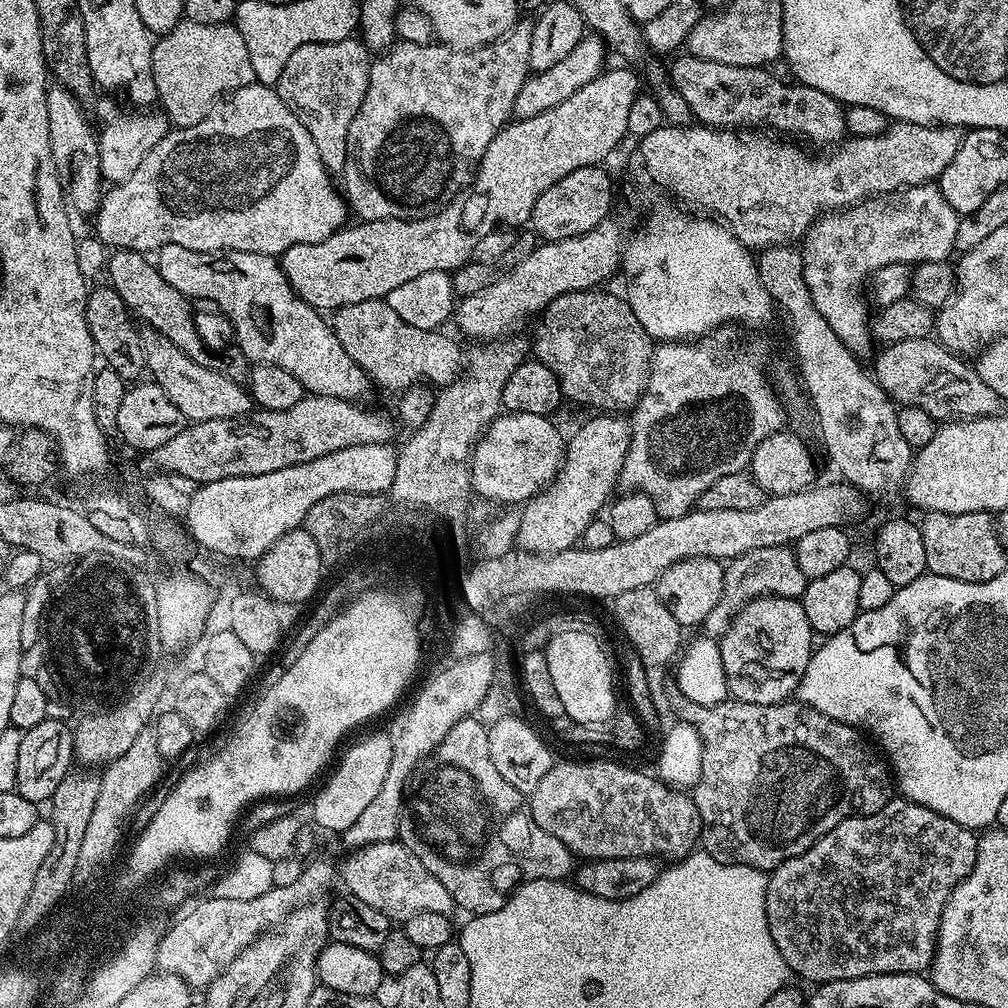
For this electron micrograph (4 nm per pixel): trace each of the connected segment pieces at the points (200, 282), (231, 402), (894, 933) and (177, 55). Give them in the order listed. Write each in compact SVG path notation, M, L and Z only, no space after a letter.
M165 244L159 249L154 263L160 269L162 278L184 296L193 301L213 300L216 307L230 318L236 331L235 347L244 351L244 357L252 364L273 364L290 370L298 382L302 382L305 393L313 396L329 396L343 400L359 401L370 389L368 375L352 361L350 354L332 333L331 323L324 320L317 309L296 296L296 291L284 277L280 261L275 256L263 256L253 252L199 252L186 250L186 246Z
M153 328L143 329L140 341L146 354L147 371L152 372L151 379L164 391L166 398L182 410L185 421L221 420L222 418L244 418L253 411L251 395L244 384L226 378L226 374L218 374L218 370L210 370L198 362L190 354L178 350L170 338Z
M893 798L882 810L869 816L851 816L843 820L834 830L830 830L821 840L814 842L802 854L784 860L772 869L766 886L766 922L770 926L770 938L778 946L778 954L787 962L789 969L804 980L813 980L813 985L833 984L839 980L853 980L863 976L895 976L898 972L924 974L931 969L936 953L936 935L940 929L942 910L958 882L970 874L976 861L976 842L978 836L973 829L962 826L926 806L912 800Z
M186 19L153 43L152 77L159 107L178 128L202 122L202 118L206 118L221 97L256 79L254 66L250 66L246 42L242 42L242 34L235 23L202 26L202 22Z

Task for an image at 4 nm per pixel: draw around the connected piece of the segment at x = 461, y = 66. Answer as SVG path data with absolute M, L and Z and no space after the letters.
M517 22L511 30L504 32L494 42L482 44L478 48L452 47L444 42L415 44L414 42L400 40L392 44L387 50L381 51L371 61L368 69L366 96L362 98L362 104L358 106L358 114L354 114L354 122L350 126L350 134L348 135L349 156L346 158L342 173L342 179L344 179L345 184L345 188L342 188L343 195L346 197L351 211L355 215L356 212L360 215L357 217L361 221L415 220L417 216L427 213L433 206L439 205L449 194L459 193L471 181L476 170L476 165L479 164L486 146L490 144L490 138L494 138L494 134L498 134L500 129L509 123L510 117L513 115L512 106L514 98L518 94L518 90L521 89L521 86L524 85L524 81L530 75L528 63L530 62L531 37L532 24Z

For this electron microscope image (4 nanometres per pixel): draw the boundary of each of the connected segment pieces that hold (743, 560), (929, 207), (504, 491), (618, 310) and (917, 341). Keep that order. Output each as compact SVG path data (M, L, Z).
M783 544L762 546L741 556L735 556L733 560L724 564L722 598L718 602L718 606L714 606L714 610L710 610L710 614L704 620L703 631L713 638L719 638L727 632L733 616L757 596L800 598L803 597L808 582L802 574L802 570L798 570L795 551Z
M929 182L900 188L896 192L886 192L882 196L873 196L863 200L861 204L852 205L851 208L829 211L813 222L802 238L806 286L809 287L814 306L849 351L862 354L867 350L868 343L873 343L874 340L870 331L870 304L865 298L866 285L872 273L891 264L915 266L925 260L947 261L948 255L953 255L954 252L954 234L958 234L959 221L960 216L950 206L950 202L942 198L939 187Z
M504 412L488 425L485 434L473 448L471 466L471 482L473 491L480 496L504 504L523 505L524 501L536 495L560 469L566 447L565 437L562 438L559 427L552 423L549 428L536 428L536 420L542 419L538 414L522 414L521 412Z
M605 290L567 292L551 300L543 309L544 321L536 332L535 359L540 360L558 378L561 393L576 404L589 404L592 410L631 409L640 399L648 379L652 362L654 341L642 330L642 322L634 318L627 299L623 295L611 296Z
M914 338L881 349L876 356L874 379L897 405L926 410L937 422L973 420L976 416L995 416L1001 411L1000 396L978 378L975 367L935 339Z

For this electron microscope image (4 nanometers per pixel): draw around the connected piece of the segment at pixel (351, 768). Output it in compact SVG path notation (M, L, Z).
M376 732L373 736L362 737L357 744L352 744L345 750L340 765L332 773L327 773L328 781L312 800L311 819L317 829L325 828L328 832L342 834L347 828L354 826L354 821L361 816L362 810L366 810L366 806L370 806L370 802L377 796L378 790L382 790L386 770L390 770L392 741L391 735Z

